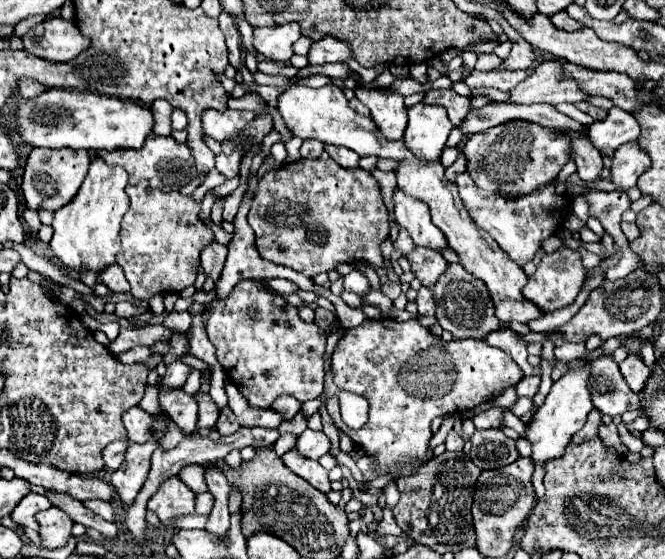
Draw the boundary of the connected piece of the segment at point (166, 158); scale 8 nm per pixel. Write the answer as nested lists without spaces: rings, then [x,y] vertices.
[[[152,136],[146,140],[142,150],[116,150],[116,152],[96,150],[92,154],[96,158],[102,158],[108,166],[122,166],[128,172],[128,176],[130,176],[128,184],[132,184],[132,186],[136,186],[142,180],[148,180],[150,184],[156,180],[156,184],[160,182],[160,190],[172,192],[172,190],[180,190],[196,176],[194,158],[192,158],[188,146],[176,144],[176,140],[172,136]]]

